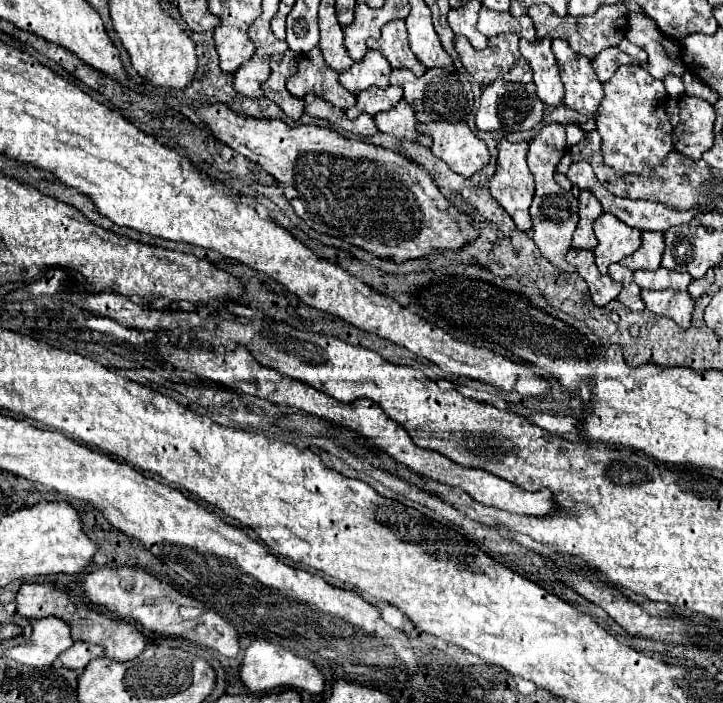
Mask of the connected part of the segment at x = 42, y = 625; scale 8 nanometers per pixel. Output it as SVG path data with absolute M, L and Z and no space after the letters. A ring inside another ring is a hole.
M39 618L31 620L33 634L19 642L17 646L5 648L5 656L17 664L27 664L35 668L51 666L53 660L67 650L73 640L69 638L69 626L59 618Z

